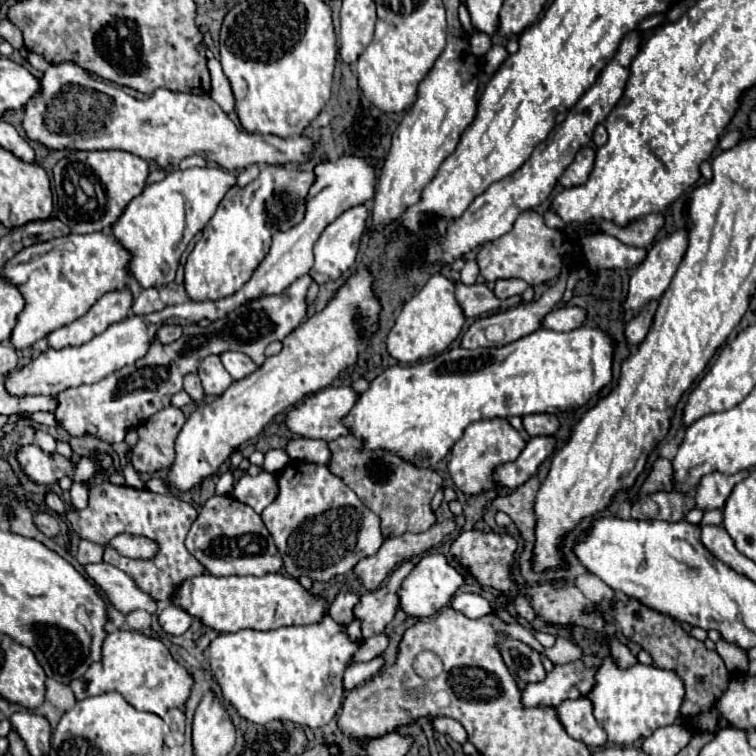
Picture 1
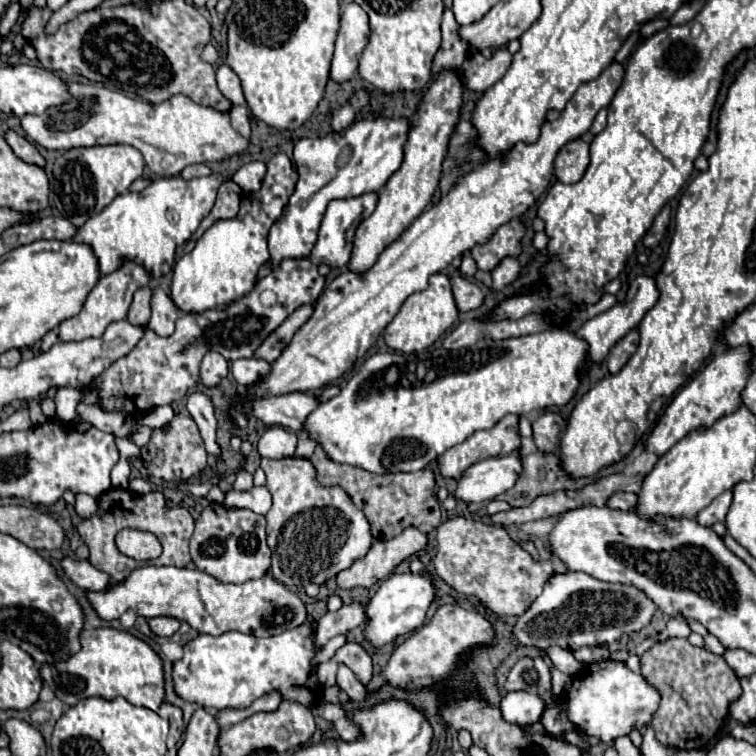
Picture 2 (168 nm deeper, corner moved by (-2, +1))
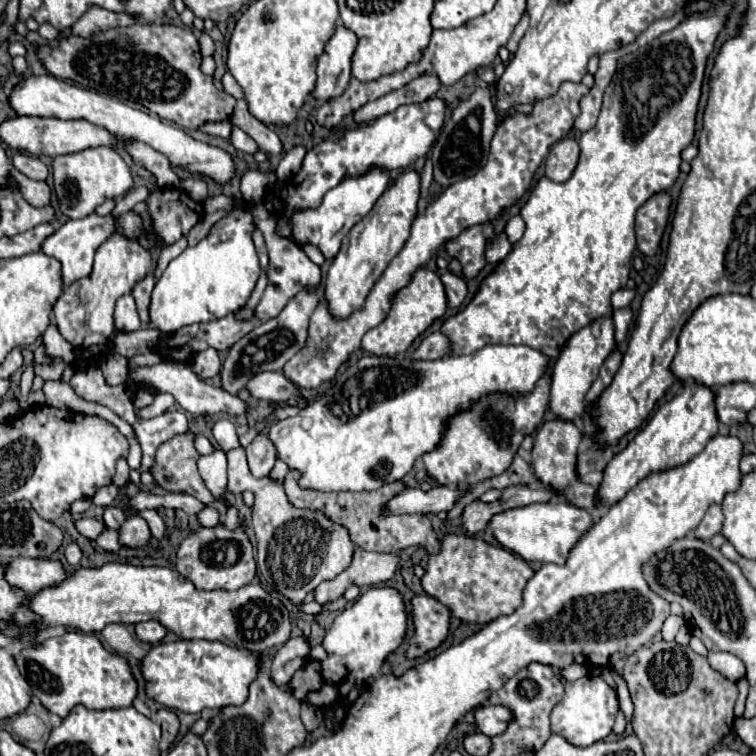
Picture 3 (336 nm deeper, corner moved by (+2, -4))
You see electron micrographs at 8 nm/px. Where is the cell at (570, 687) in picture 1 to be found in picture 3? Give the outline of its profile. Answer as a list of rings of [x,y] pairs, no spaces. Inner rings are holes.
[[[483,705],[475,711],[475,725],[483,735],[499,735],[503,727],[507,727],[507,719],[511,719],[511,711],[507,707]]]

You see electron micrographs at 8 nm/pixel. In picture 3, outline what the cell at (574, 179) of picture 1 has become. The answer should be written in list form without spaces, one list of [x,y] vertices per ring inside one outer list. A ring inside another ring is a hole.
[[[565,137],[551,145],[549,155],[545,159],[545,175],[555,183],[563,183],[573,175],[577,159],[579,159],[577,141],[571,137]]]

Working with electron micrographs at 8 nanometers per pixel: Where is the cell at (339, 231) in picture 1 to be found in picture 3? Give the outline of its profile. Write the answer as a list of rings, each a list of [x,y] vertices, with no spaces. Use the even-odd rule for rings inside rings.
[[[373,165],[363,175],[345,175],[337,187],[329,189],[323,195],[319,207],[315,207],[315,209],[295,209],[293,211],[293,215],[291,215],[293,239],[299,245],[313,243],[313,245],[319,247],[319,251],[325,255],[325,259],[333,259],[337,255],[339,247],[341,247],[341,239],[349,233],[349,229],[363,215],[367,215],[367,211],[371,211],[371,207],[381,197],[381,193],[389,187],[389,183],[391,183],[389,171],[385,171],[377,165]]]

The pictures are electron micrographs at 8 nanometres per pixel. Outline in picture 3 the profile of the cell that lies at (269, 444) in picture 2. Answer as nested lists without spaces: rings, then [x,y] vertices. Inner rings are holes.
[[[259,433],[247,447],[247,463],[249,469],[253,473],[253,477],[261,479],[265,475],[269,475],[269,471],[275,465],[275,447],[271,447],[271,441],[267,439],[265,433]]]

